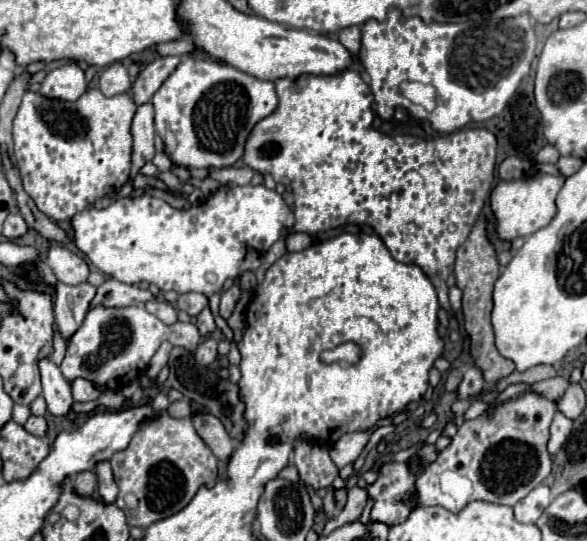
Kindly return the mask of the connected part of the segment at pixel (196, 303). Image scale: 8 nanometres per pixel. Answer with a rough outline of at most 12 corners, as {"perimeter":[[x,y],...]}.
{"perimeter":[[203,293],[179,295],[177,309],[199,315],[207,307]]}

